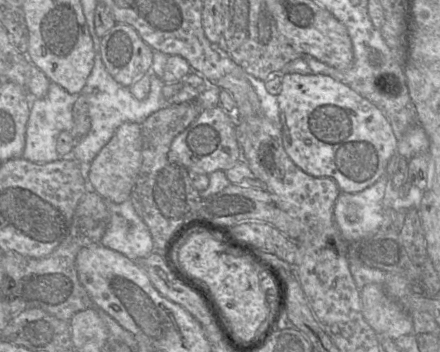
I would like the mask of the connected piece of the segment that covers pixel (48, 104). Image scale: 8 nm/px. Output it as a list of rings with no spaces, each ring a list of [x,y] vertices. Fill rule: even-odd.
[[[53,82],[50,84],[45,97],[32,99],[25,146],[21,157],[36,163],[47,163],[61,158],[56,150],[56,140],[60,132],[70,132],[73,127],[72,108],[75,100],[76,95],[68,93]]]

